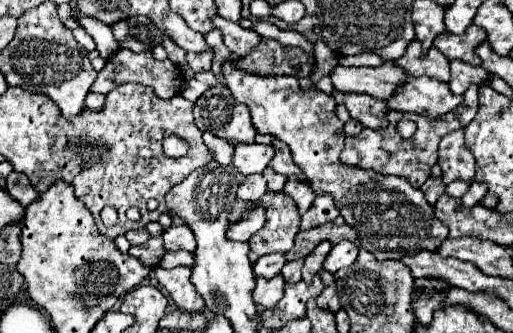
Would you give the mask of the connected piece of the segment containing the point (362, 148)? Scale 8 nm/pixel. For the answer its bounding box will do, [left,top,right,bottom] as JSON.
[341,85,479,187]

